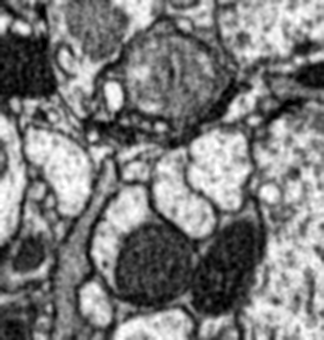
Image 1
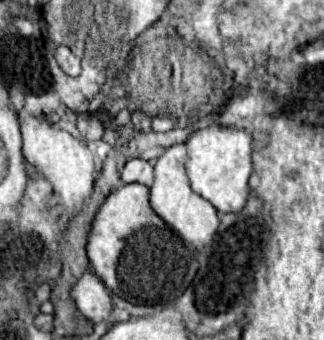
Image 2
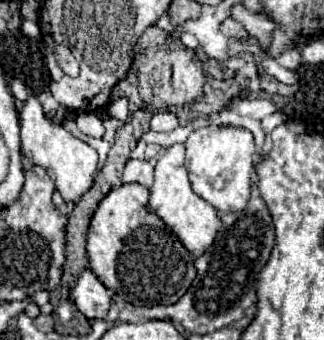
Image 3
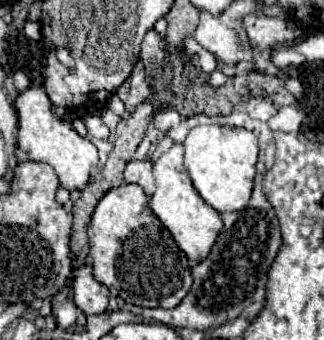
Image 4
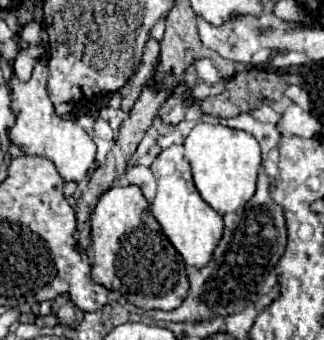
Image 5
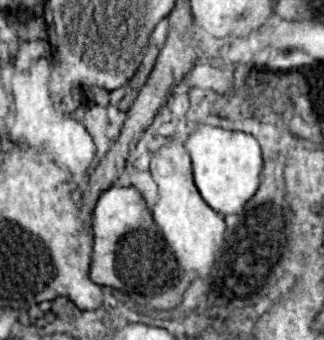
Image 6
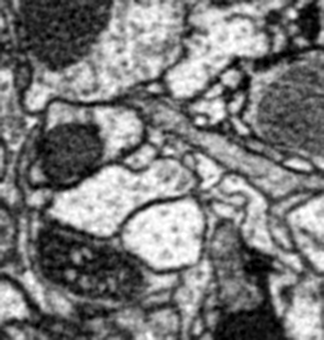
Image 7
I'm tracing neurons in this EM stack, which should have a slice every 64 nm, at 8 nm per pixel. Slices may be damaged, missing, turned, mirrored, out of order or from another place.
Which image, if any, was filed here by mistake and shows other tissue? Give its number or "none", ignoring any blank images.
none

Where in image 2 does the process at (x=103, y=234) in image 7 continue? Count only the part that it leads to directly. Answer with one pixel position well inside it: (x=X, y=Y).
(x=196, y=220)

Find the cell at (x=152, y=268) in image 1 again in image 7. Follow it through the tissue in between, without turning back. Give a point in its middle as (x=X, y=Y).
(x=75, y=139)

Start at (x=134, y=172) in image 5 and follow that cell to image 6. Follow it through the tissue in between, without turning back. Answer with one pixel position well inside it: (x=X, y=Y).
(x=143, y=181)

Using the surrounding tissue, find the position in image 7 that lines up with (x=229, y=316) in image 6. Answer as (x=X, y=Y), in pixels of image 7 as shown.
(x=19, y=243)

